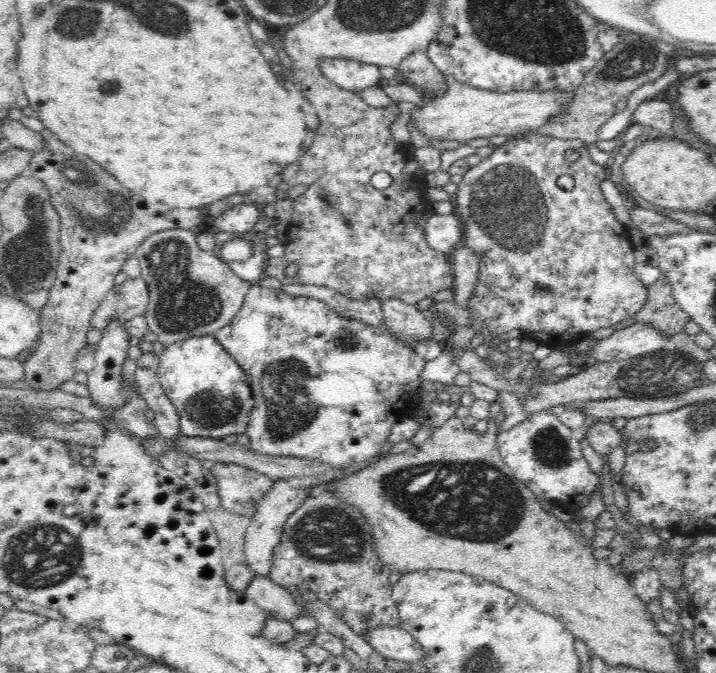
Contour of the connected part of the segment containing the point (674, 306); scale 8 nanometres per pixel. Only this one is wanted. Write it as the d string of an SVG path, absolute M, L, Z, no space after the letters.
M663 275L647 286L648 298L644 306L634 314L634 323L644 323L656 327L660 333L672 336L684 332L690 315L680 308L673 297L673 290Z

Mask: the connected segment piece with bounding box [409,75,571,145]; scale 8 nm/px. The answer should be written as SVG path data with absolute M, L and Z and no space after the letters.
M444 75L445 78L448 79L449 88L445 92L444 95L438 96L434 100L427 102L427 103L420 103L419 108L412 110L411 112L411 120L409 124L416 124L416 127L418 127L418 131L422 133L422 135L425 135L426 139L438 141L440 145L444 144L450 144L451 142L456 142L456 144L462 143L462 142L468 142L468 140L477 139L477 138L487 138L490 139L492 136L496 135L504 135L507 138L514 138L517 136L520 136L520 133L526 133L527 131L534 131L535 129L538 129L539 127L545 126L545 122L549 119L552 119L552 116L558 116L560 112L562 112L562 106L566 104L567 101L571 98L571 93L566 91L559 91L558 89L552 89L552 90L545 90L545 91L536 91L536 90L523 90L523 91L512 91L512 92L505 92L505 93L498 93L498 92L492 92L491 90L482 90L473 86L470 86L466 83L458 82L455 78L452 78L452 76Z

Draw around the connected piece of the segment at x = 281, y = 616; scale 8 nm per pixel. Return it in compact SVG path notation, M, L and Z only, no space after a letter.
M255 575L245 591L259 608L274 613L274 619L292 621L304 612L288 590L268 577Z

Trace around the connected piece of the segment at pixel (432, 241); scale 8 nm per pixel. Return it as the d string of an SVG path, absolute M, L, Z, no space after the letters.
M454 213L433 214L424 224L424 235L430 248L449 254L463 246L464 227Z

